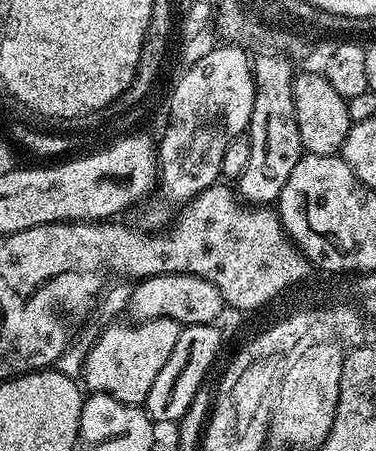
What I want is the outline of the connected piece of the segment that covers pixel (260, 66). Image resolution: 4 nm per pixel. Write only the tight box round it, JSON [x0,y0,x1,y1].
[236,56,303,206]

